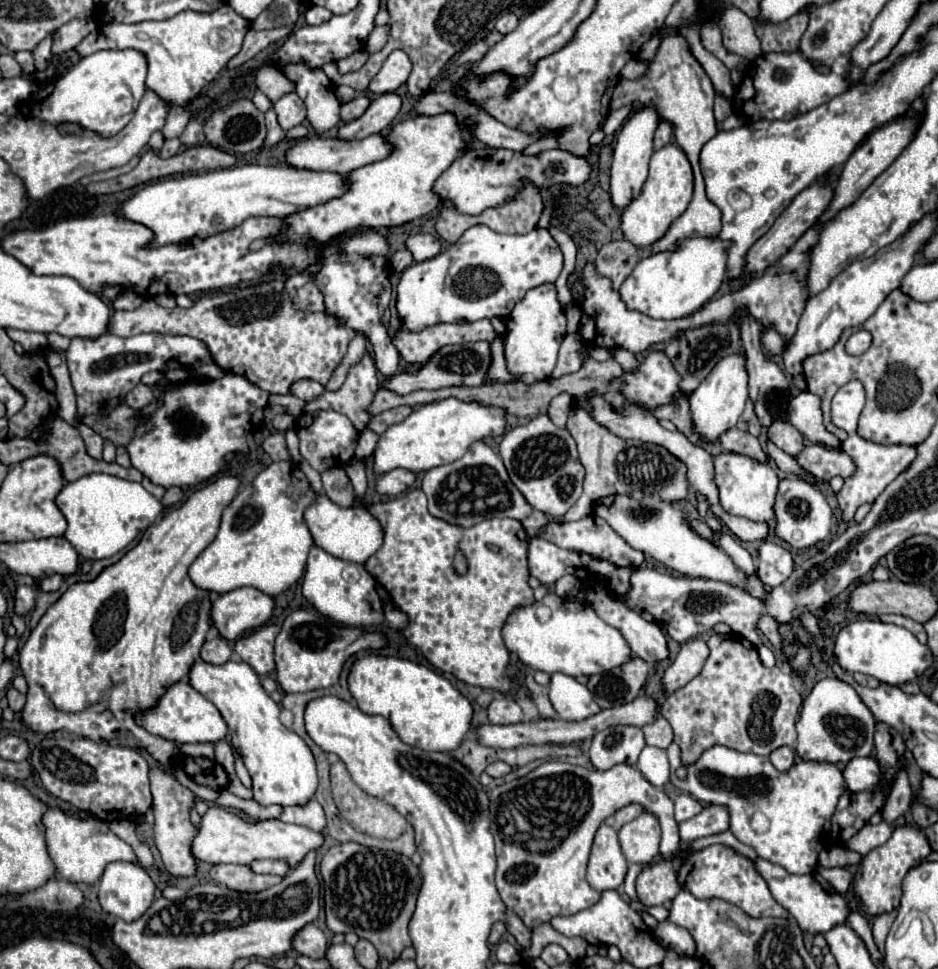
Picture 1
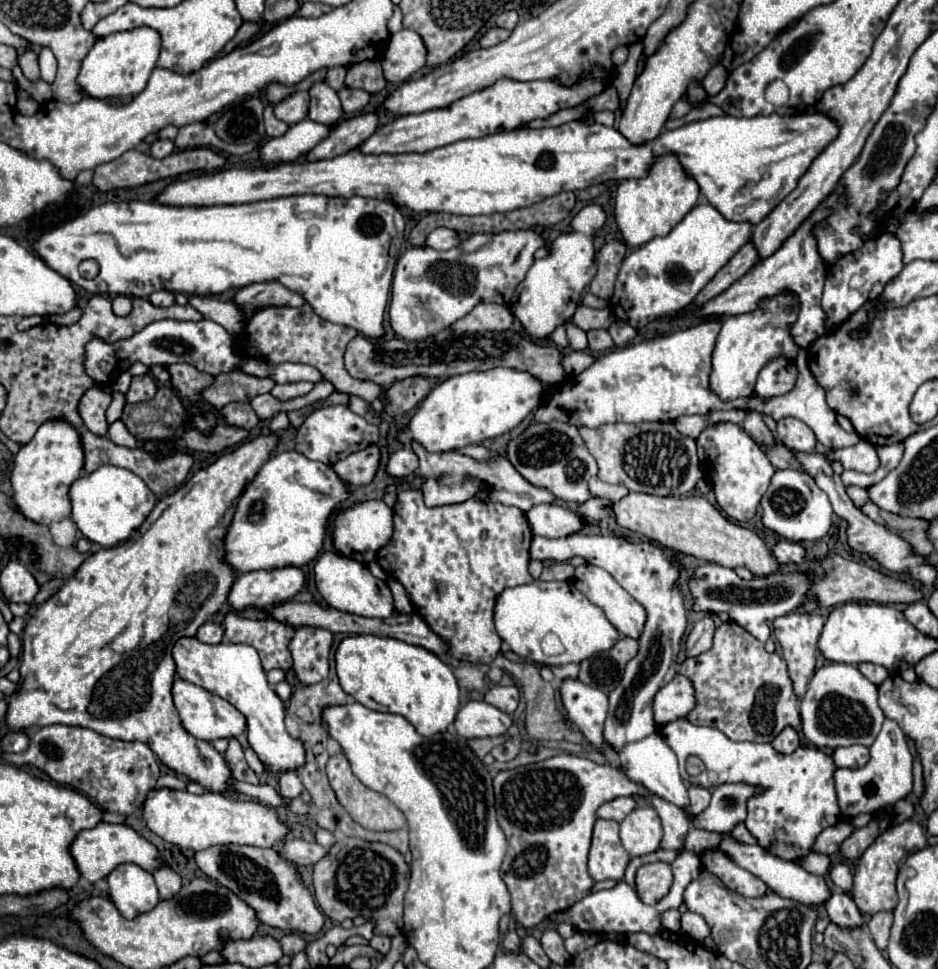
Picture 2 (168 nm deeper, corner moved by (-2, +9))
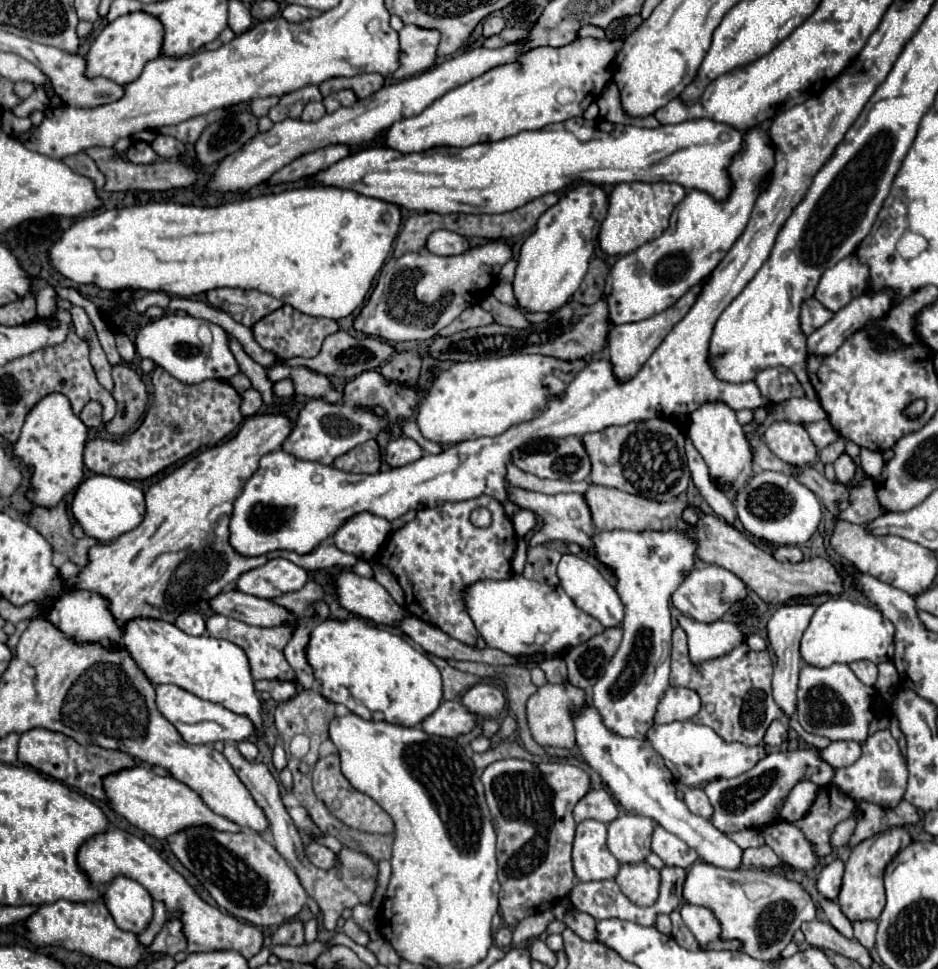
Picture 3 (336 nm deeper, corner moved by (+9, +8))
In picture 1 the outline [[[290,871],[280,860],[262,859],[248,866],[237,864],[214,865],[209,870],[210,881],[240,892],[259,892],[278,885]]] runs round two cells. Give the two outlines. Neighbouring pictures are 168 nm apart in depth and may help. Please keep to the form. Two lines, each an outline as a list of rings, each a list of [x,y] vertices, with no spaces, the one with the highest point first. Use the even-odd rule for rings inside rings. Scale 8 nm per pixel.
[[[262,859],[252,861],[248,865],[253,874],[270,874],[285,876],[290,871],[290,867],[280,860]]]
[[[237,864],[214,865],[209,875],[210,881],[240,892],[259,892],[282,881],[282,876],[253,874],[250,867]]]

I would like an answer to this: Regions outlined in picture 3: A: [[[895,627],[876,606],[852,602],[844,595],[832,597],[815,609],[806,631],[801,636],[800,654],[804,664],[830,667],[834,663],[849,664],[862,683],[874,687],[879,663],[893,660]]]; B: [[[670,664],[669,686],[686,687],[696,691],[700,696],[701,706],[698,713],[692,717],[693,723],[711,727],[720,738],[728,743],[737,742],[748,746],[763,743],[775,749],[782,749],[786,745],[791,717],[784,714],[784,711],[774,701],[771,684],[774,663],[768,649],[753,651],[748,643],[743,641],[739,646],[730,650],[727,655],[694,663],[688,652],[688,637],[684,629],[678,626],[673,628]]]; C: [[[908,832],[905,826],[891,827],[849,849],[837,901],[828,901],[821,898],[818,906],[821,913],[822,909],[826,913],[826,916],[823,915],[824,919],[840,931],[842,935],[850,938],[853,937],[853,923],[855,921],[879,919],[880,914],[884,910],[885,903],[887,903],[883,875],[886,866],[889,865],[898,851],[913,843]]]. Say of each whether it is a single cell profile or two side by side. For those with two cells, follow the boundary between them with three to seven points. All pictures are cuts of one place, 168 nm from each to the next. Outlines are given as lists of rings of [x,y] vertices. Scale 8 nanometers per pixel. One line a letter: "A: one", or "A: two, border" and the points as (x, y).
A: two, border (849, 664), (853, 660), (867, 659), (876, 665)
B: two, border (789, 723), (781, 719), (775, 720), (763, 734), (762, 742)
C: two, border (837, 901), (840, 910), (852, 924)

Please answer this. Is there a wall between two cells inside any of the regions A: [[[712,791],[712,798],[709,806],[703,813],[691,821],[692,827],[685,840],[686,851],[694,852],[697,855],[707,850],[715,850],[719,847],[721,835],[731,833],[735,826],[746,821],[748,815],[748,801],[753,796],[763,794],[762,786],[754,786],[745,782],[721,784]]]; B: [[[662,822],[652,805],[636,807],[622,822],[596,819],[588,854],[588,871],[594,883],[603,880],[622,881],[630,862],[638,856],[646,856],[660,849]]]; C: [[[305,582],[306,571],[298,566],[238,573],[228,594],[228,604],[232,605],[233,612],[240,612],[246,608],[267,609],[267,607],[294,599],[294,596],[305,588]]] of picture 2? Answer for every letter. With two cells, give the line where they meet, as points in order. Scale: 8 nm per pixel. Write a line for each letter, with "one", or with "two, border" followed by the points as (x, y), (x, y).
A: two, border (692, 827), (708, 829), (721, 834)
B: two, border (620, 823), (620, 843), (630, 858)
C: one

